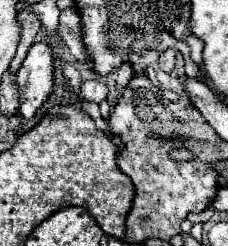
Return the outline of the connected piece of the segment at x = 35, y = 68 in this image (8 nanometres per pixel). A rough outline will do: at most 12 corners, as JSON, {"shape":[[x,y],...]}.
{"shape":[[32,44],[16,72],[18,114],[30,120],[52,92],[52,50]]}

